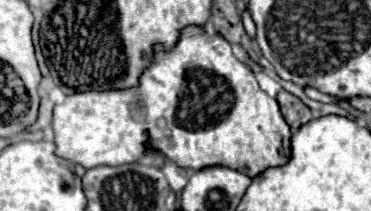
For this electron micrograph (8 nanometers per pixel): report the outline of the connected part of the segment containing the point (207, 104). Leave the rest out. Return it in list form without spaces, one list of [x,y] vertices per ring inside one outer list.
[[[186,27],[182,31],[182,37],[180,37],[180,41],[176,43],[174,49],[170,49],[166,53],[160,45],[156,45],[154,47],[154,53],[156,53],[156,59],[144,71],[144,75],[140,77],[140,87],[136,87],[136,89],[120,89],[120,91],[74,93],[74,95],[68,95],[62,105],[56,105],[54,107],[54,123],[52,125],[54,125],[54,135],[56,135],[56,155],[58,157],[68,159],[72,163],[80,163],[84,169],[92,169],[92,167],[100,167],[100,165],[124,165],[124,163],[132,163],[138,157],[142,157],[144,155],[144,143],[150,139],[152,145],[158,151],[162,151],[170,161],[174,161],[176,165],[180,165],[184,169],[194,169],[194,171],[204,169],[204,167],[212,167],[212,165],[222,165],[222,167],[230,167],[230,169],[236,169],[236,171],[244,171],[248,177],[256,177],[262,171],[266,171],[268,167],[280,167],[280,165],[288,163],[290,151],[292,151],[290,149],[292,133],[290,133],[290,127],[288,127],[288,123],[284,121],[284,117],[280,113],[280,105],[278,105],[278,101],[274,97],[270,97],[266,91],[260,89],[260,85],[258,85],[254,73],[248,69],[248,65],[240,63],[234,57],[232,47],[230,47],[228,41],[224,41],[220,35],[214,35],[212,39],[208,39],[206,31],[200,29],[200,27]]]

